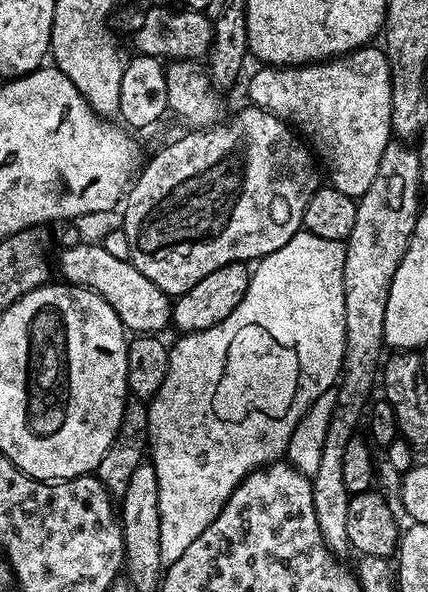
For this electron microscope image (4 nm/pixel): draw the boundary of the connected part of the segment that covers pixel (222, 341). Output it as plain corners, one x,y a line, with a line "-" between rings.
307,232
297,233
279,247
279,251
271,251
256,262
249,278
247,295
243,295
243,303
223,319
223,323
215,323
215,327
207,327
207,331
195,331
178,336
169,350
169,366
167,379
163,379
163,387
148,402
149,406
149,449
151,463
155,467
155,475
159,479
159,559
162,566
168,567
175,559
183,556
183,551
211,527
211,523
223,511
231,491
253,469
260,469
280,458
286,452
296,424
303,419
306,411
328,389
336,386
341,368
345,362
345,288
343,287
343,267
345,266
345,245
340,241
319,239
319,235

